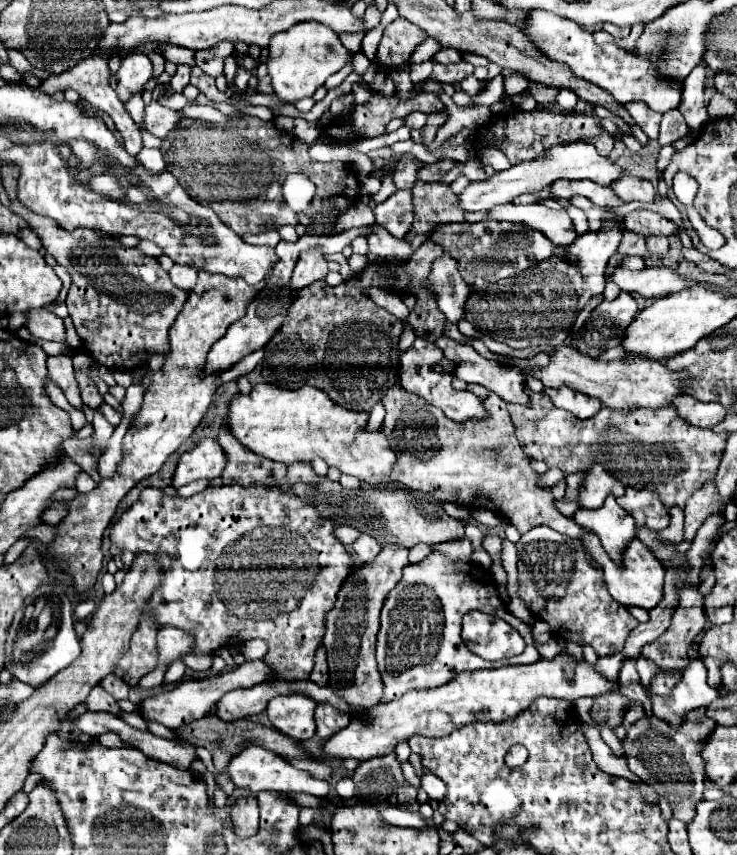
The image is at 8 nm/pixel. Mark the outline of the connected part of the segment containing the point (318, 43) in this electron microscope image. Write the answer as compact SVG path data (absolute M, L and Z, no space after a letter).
M313 21L297 23L289 31L275 35L269 41L269 59L267 59L267 75L271 77L271 85L279 101L283 103L295 103L303 97L313 95L329 75L337 73L341 67L345 67L353 57L349 51L341 45L339 35Z

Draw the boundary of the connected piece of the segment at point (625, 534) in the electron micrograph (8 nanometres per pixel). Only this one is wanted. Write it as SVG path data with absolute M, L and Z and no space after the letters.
M615 499L605 501L605 507L601 507L601 511L577 509L571 519L581 527L591 529L601 539L601 545L613 563L623 567L623 553L635 539L635 521L617 505Z

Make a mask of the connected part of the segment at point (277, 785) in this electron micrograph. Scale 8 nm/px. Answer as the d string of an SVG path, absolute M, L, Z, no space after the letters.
M251 745L243 753L235 755L227 767L227 773L231 775L235 787L247 787L253 793L273 789L273 791L285 791L285 793L307 793L307 795L315 795L321 799L325 799L329 795L329 783L327 781L315 779L307 771L295 769L287 759L283 759L283 757L275 755L273 751L267 751L259 745Z

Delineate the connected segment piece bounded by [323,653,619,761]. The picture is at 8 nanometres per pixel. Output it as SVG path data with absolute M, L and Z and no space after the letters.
M567 653L557 655L555 659L539 659L533 665L505 665L497 669L477 669L477 671L463 671L453 681L449 681L443 687L435 689L423 689L423 691L409 691L403 697L391 701L391 703L379 703L377 707L369 709L369 721L373 723L361 723L361 719L351 719L349 727L333 735L323 751L329 757L341 757L341 759L359 759L367 761L371 757L387 755L397 743L407 741L413 735L425 735L425 737L445 737L455 729L461 729L467 723L475 721L507 721L525 711L529 703L533 703L539 695L549 695L565 701L575 701L579 697L595 697L603 695L607 691L613 691L619 687L619 683L605 681L603 675L599 675L587 661L577 663L575 667L575 679L567 681L561 671L563 661L571 661Z

